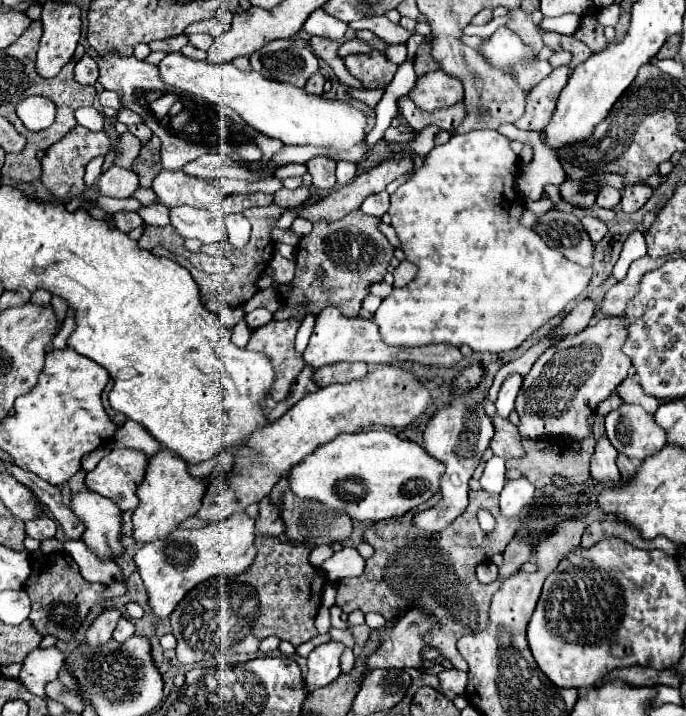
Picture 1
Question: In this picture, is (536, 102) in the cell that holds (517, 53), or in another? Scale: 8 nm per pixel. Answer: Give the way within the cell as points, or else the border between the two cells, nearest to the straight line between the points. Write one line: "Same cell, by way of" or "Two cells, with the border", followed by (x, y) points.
Two cells, with the border (528, 91), (532, 90), (532, 88), (535, 88), (541, 81), (543, 81), (545, 77), (547, 77), (547, 75), (550, 75), (554, 69)

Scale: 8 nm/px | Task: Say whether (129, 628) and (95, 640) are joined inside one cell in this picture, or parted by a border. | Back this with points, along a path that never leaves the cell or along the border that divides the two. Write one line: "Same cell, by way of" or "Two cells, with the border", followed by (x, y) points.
Two cells, with the border (112, 638), (113, 631), (115, 630), (117, 621), (123, 616)

